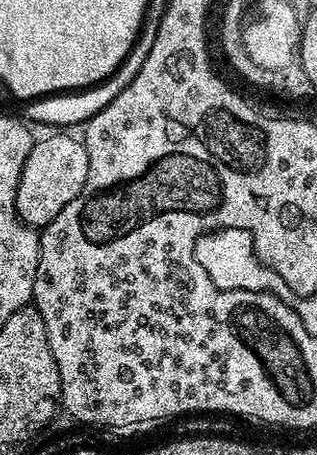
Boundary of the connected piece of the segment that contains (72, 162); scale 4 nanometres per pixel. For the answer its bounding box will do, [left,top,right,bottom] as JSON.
[16,136,88,230]

